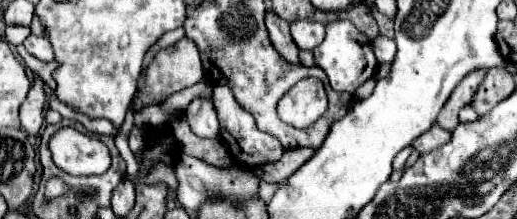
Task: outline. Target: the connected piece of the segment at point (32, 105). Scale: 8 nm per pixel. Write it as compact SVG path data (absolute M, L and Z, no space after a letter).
M33 75L33 83L29 89L27 99L21 105L19 117L23 129L31 135L37 137L43 125L43 107L45 107L45 83L39 75Z

